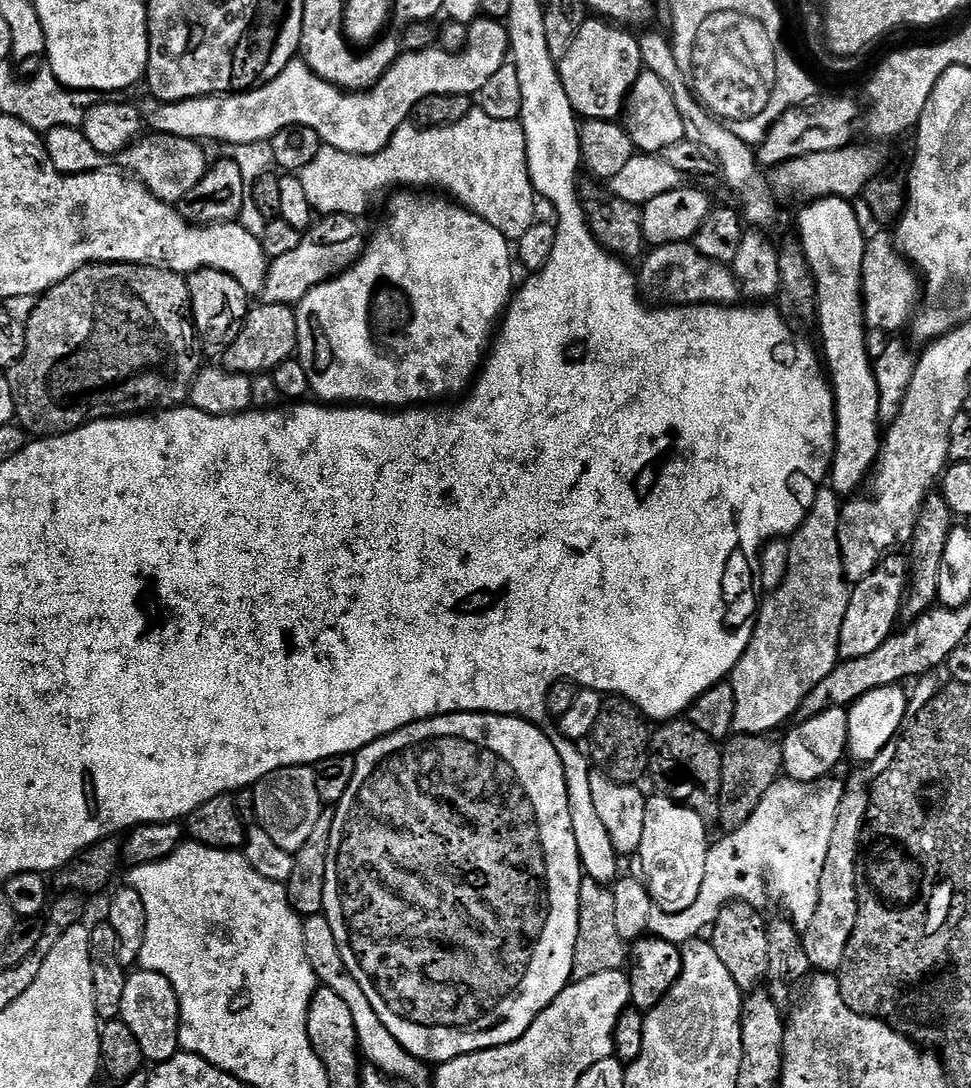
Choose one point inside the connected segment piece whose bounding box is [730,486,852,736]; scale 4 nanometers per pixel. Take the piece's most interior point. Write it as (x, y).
(796, 640)

